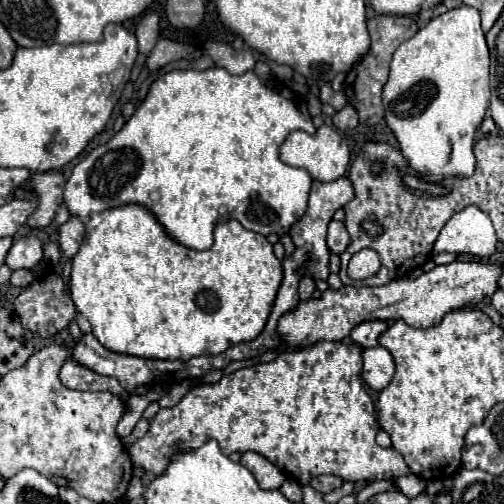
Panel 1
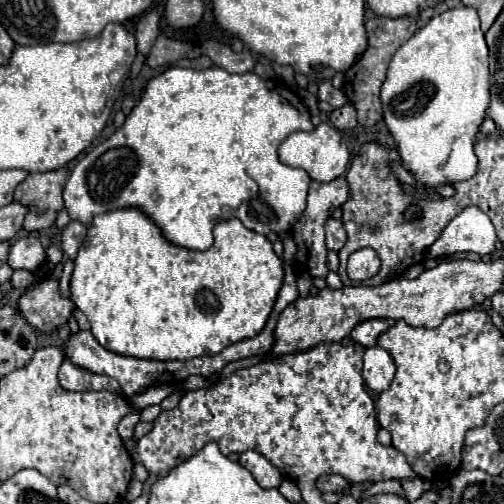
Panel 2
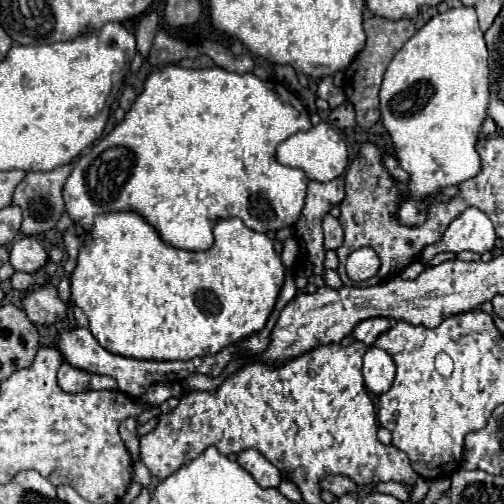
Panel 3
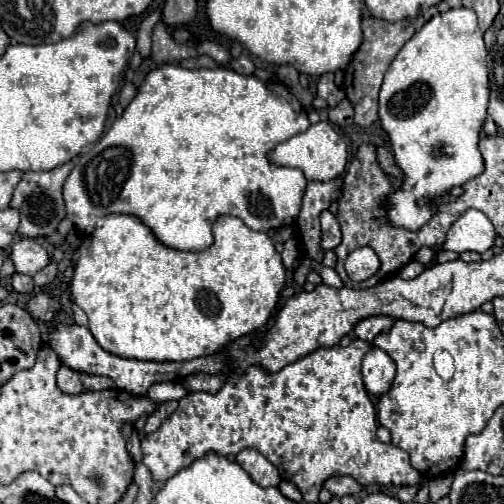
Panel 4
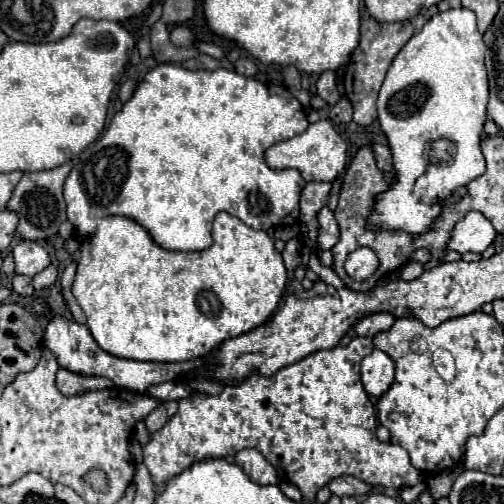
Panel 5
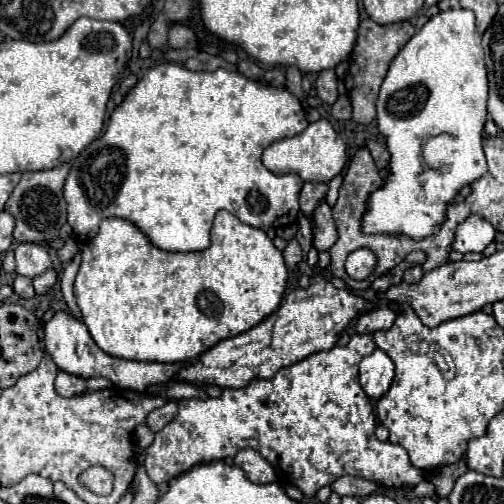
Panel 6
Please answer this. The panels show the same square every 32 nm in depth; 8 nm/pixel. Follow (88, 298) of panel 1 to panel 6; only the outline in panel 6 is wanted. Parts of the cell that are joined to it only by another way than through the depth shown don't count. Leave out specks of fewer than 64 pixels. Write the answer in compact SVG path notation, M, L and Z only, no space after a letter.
M220 210L216 214L216 218L214 218L210 236L210 248L206 248L206 250L202 250L198 254L196 252L166 252L166 250L156 248L140 228L136 228L132 222L128 222L124 218L104 218L100 222L98 234L90 242L86 242L82 246L82 264L80 264L80 270L76 274L76 282L74 282L74 296L76 296L76 302L78 302L80 310L82 310L84 324L88 326L94 342L106 354L116 356L116 358L146 360L146 362L192 362L198 356L202 356L204 352L208 352L212 346L216 346L220 340L238 336L238 334L248 332L250 328L258 326L260 322L264 322L280 306L284 290L286 290L286 282L288 282L288 270L286 270L286 264L282 262L284 260L282 252L276 250L276 246L268 238L268 234L264 230L258 230L258 228L252 228L252 226L240 222L230 212Z

